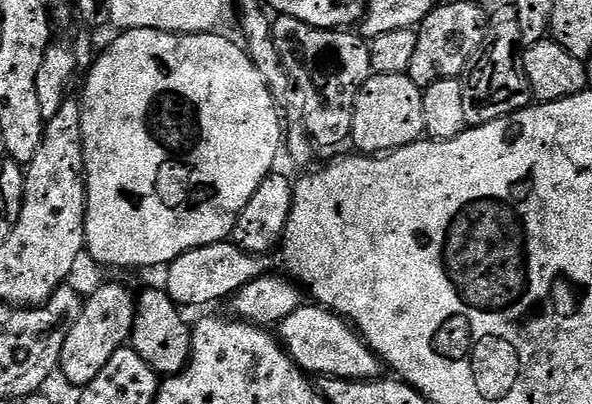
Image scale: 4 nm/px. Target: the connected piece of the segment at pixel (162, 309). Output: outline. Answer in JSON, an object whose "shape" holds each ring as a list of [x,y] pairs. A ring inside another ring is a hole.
{"shape":[[[167,290],[144,291],[138,295],[130,345],[161,377],[180,374],[191,360],[192,327],[184,320],[183,313]]]}

